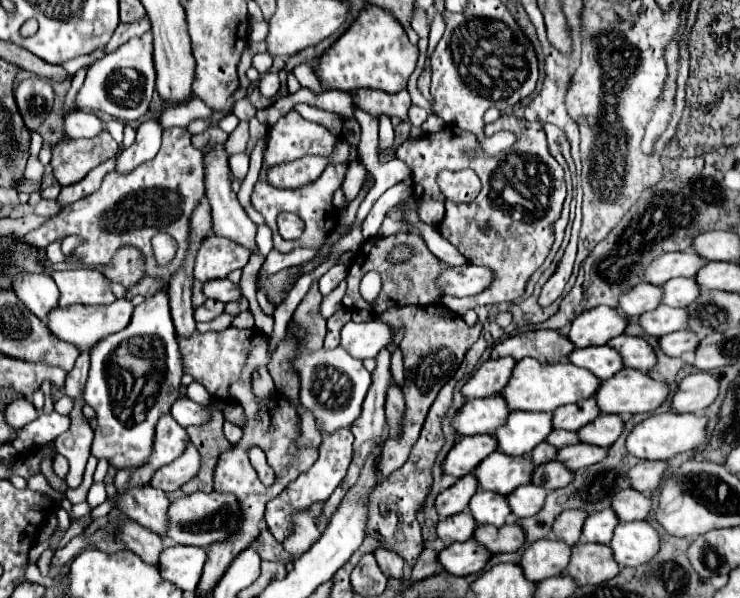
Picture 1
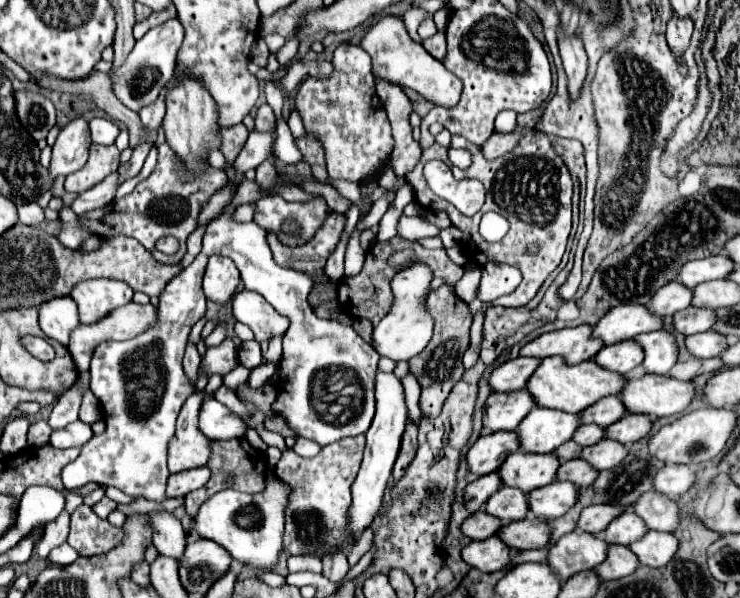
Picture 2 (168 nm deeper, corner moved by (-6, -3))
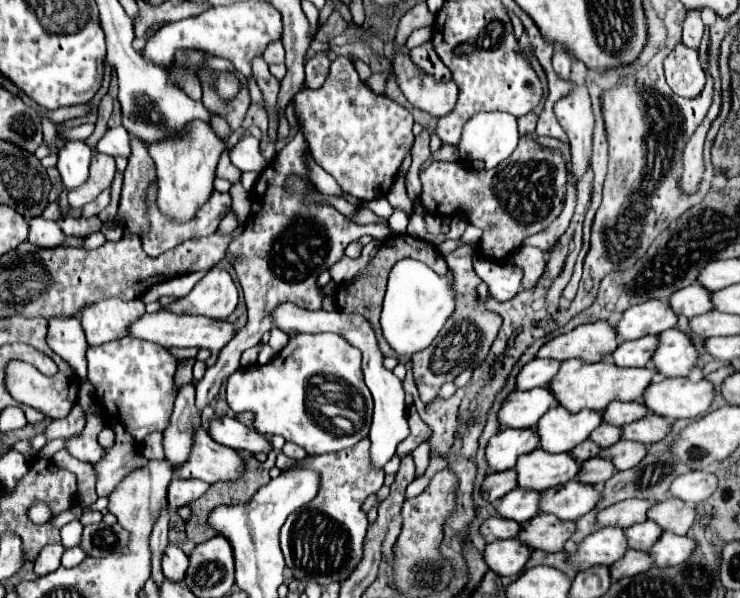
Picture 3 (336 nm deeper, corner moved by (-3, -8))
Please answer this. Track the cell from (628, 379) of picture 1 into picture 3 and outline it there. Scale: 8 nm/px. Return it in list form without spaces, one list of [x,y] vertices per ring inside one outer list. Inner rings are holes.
[[[687,377],[653,381],[643,395],[643,403],[653,413],[673,421],[705,415],[713,399],[715,399],[715,387],[711,381],[701,379],[693,383]]]

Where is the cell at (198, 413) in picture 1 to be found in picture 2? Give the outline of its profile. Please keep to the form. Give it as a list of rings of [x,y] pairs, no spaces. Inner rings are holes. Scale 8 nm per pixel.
[[[214,398],[204,400],[202,412],[198,414],[198,428],[210,440],[230,440],[246,434],[242,420]]]

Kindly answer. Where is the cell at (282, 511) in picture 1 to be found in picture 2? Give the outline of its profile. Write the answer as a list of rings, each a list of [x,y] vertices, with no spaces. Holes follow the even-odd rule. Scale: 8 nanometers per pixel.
[[[364,434],[354,438],[342,438],[330,446],[324,446],[316,458],[302,458],[286,448],[274,468],[274,474],[292,486],[292,494],[286,514],[286,530],[284,530],[284,550],[288,554],[312,554],[324,556],[332,546],[342,548],[344,526],[348,520],[350,506],[350,486],[358,474],[362,452],[366,438]]]

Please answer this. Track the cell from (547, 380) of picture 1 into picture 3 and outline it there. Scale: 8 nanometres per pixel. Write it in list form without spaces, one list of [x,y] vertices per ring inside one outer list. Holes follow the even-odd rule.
[[[579,359],[563,361],[559,373],[549,383],[549,389],[555,393],[559,403],[567,407],[571,413],[577,413],[581,409],[593,409],[603,411],[611,401],[641,401],[645,389],[655,377],[655,369],[641,367],[641,369],[625,369],[617,367],[615,363],[585,363]]]

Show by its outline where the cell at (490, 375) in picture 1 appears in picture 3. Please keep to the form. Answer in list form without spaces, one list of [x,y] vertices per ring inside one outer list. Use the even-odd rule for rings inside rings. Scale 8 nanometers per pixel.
[[[533,359],[529,361],[521,373],[517,375],[517,389],[527,391],[533,387],[545,387],[551,377],[555,377],[555,371],[559,371],[561,361],[557,359]]]

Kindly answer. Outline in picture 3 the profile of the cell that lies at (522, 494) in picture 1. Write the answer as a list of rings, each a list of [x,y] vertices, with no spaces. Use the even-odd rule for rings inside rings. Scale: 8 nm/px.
[[[569,481],[565,485],[541,493],[541,511],[553,513],[563,521],[577,521],[601,501],[601,491],[595,485]]]

